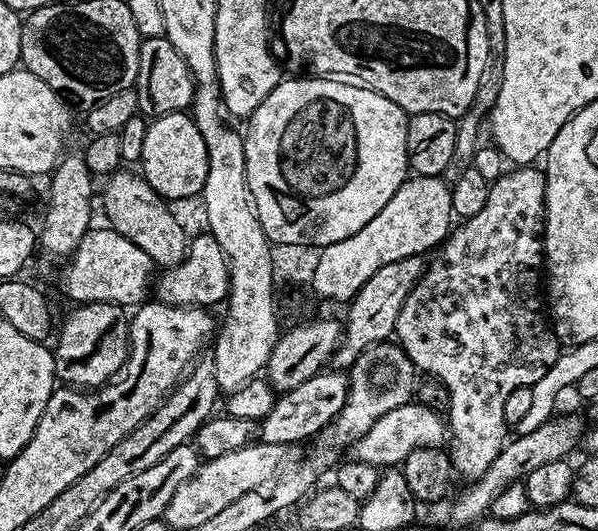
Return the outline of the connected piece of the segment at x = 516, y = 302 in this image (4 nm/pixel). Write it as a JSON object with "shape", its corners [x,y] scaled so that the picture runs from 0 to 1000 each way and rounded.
{"shape":[[[861,315],[856,316],[856,326],[848,326],[843,333],[826,335],[821,341],[818,375],[811,375],[811,390],[804,390],[804,397],[798,397],[798,405],[779,411],[773,420],[768,420],[768,426],[763,422],[753,433],[746,452],[732,463],[731,475],[726,478],[729,484],[717,492],[717,497],[709,505],[707,524],[696,529],[694,539],[684,548],[684,556],[671,578],[671,593],[664,593],[661,635],[666,648],[674,652],[682,676],[694,687],[696,697],[712,699],[719,708],[737,714],[737,721],[744,721],[744,729],[751,729],[754,765],[747,768],[744,793],[751,802],[753,815],[751,838],[754,831],[754,846],[751,844],[751,859],[754,881],[766,896],[769,891],[771,896],[781,898],[783,908],[794,906],[804,895],[811,895],[811,887],[818,887],[818,872],[824,872],[824,864],[831,864],[831,857],[839,849],[844,832],[849,829],[851,804],[841,787],[844,782],[844,750],[865,729],[898,721],[898,714],[905,714],[905,706],[911,706],[911,699],[918,699],[918,691],[925,691],[925,684],[931,684],[938,663],[935,638],[911,595],[910,569],[908,574],[901,569],[905,508],[911,499],[908,490],[911,382],[908,377],[911,375],[915,335],[906,316],[895,316],[901,315]]]}

